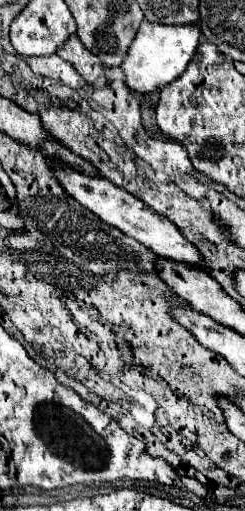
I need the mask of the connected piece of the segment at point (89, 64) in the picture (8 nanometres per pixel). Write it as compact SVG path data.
M73 34L59 50L57 54L71 62L75 66L75 70L85 78L85 82L93 84L103 76L103 64L97 60L97 56L93 56L77 38L77 34Z

